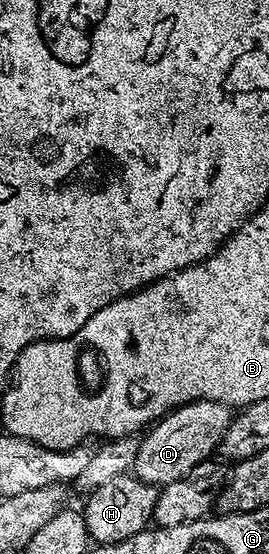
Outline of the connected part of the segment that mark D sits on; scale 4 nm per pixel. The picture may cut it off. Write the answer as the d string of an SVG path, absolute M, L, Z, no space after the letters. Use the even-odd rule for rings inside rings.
M195 400L167 413L140 439L133 467L134 479L143 484L162 486L190 476L198 469L201 461L208 459L218 449L232 417L232 409L212 400Z

